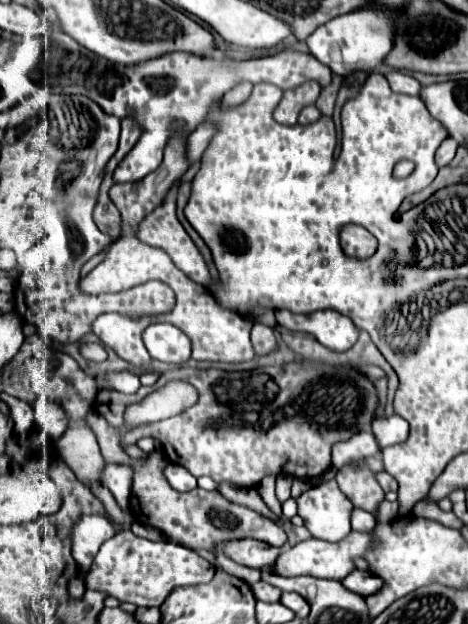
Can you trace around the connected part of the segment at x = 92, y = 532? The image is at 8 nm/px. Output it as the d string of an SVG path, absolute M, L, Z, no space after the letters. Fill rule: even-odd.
M86 515L74 525L72 531L72 557L78 563L80 571L86 573L104 541L116 535L116 529L106 517Z

